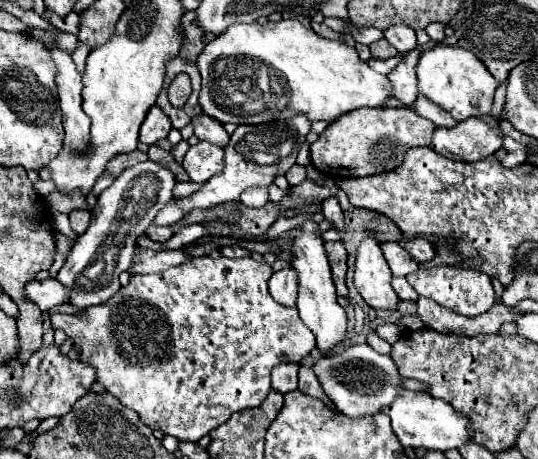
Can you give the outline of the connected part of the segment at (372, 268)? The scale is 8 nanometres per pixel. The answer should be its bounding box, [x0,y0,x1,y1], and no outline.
[355,237,401,311]

